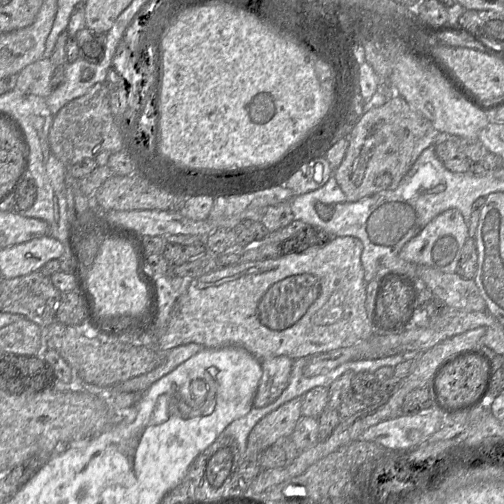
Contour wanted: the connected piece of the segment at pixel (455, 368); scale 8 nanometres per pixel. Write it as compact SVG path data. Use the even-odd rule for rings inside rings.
M468 355L446 366L435 381L439 401L445 406L461 407L477 401L486 389L488 364Z

